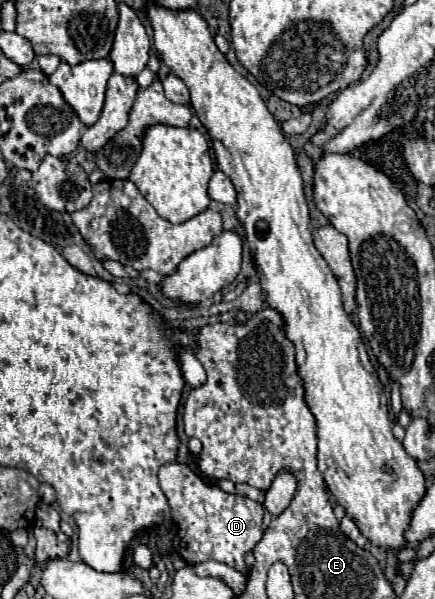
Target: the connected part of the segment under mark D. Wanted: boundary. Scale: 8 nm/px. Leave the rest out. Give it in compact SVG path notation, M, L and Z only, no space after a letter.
M171 462L159 468L159 486L169 500L171 516L183 534L183 542L187 544L179 548L179 556L191 566L217 560L247 576L249 566L245 556L263 536L263 504L245 496L227 494L219 486L203 482L189 466L179 462Z

